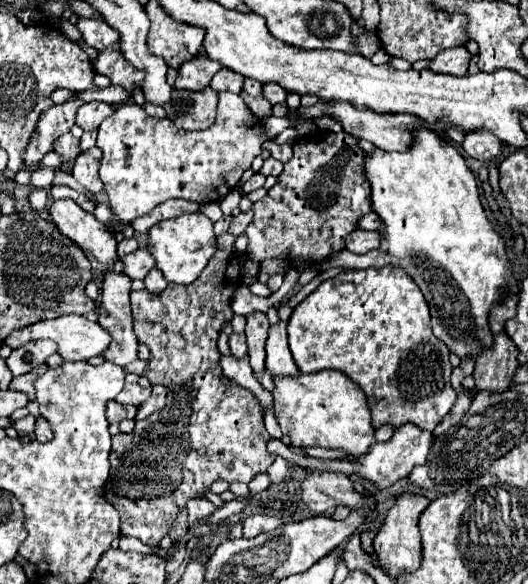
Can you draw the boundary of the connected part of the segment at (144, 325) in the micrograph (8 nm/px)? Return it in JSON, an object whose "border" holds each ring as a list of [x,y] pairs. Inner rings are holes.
{"border":[[[229,233],[217,237],[217,253],[203,269],[203,275],[195,281],[197,285],[175,287],[175,283],[169,283],[159,295],[151,295],[145,289],[131,291],[135,335],[139,343],[145,343],[151,349],[149,367],[143,375],[151,381],[151,385],[157,385],[159,379],[159,383],[169,389],[169,395],[163,411],[137,421],[133,433],[119,433],[113,437],[111,473],[105,483],[105,497],[121,515],[121,535],[137,537],[141,543],[151,547],[157,547],[163,535],[169,533],[187,501],[203,499],[213,481],[225,479],[229,483],[249,483],[257,473],[265,473],[275,461],[275,455],[271,455],[265,447],[271,435],[263,425],[263,413],[257,399],[247,389],[227,379],[219,365],[219,331],[223,323],[233,317],[229,299],[241,283],[239,255],[235,253],[233,243],[235,237]]]}

